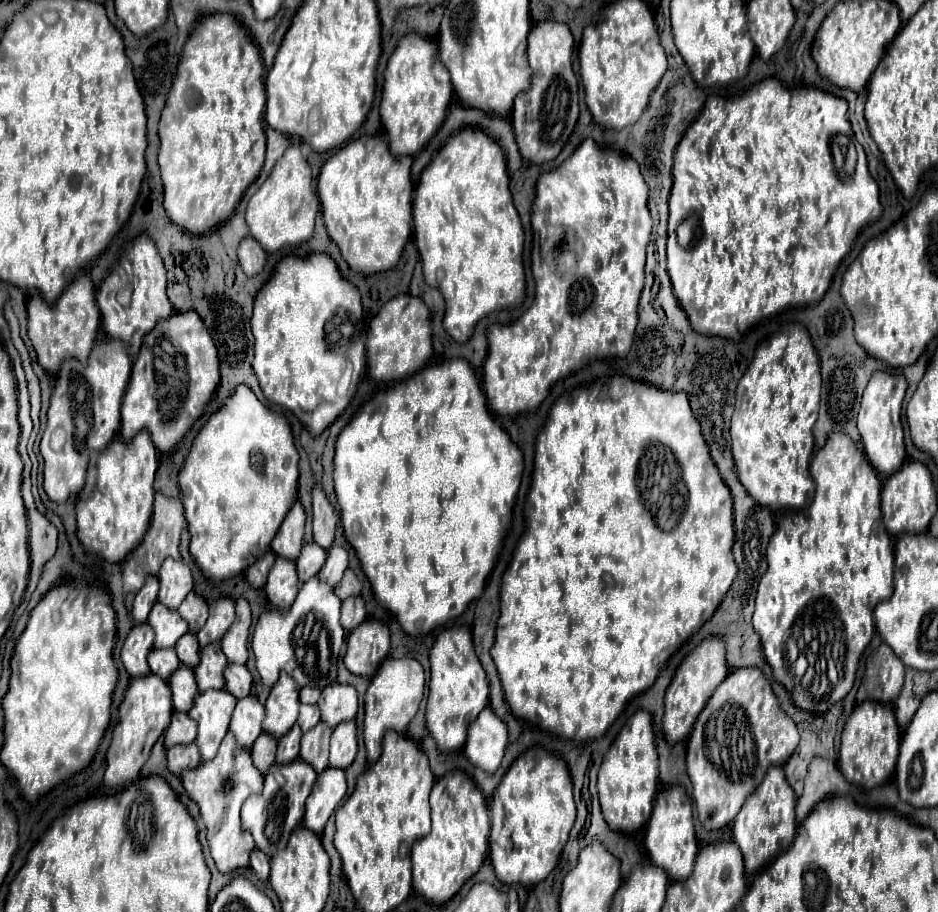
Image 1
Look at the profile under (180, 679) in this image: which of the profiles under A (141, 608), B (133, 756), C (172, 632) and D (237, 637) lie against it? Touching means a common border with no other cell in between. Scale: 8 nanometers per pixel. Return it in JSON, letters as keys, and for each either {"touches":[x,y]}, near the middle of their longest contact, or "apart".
{"A":"apart","B":{"touches":[171,695]},"C":"apart","D":"apart"}

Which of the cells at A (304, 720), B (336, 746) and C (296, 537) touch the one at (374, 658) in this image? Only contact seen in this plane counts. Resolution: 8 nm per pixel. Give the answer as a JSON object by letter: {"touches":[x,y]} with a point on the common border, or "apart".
{"A":"apart","B":"apart","C":"apart"}

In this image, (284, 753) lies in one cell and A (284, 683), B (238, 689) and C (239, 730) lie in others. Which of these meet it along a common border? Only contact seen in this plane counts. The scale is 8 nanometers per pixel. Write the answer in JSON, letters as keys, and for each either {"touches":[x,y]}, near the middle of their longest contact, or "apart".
{"A":{"touches":[287,731]},"B":"apart","C":"apart"}

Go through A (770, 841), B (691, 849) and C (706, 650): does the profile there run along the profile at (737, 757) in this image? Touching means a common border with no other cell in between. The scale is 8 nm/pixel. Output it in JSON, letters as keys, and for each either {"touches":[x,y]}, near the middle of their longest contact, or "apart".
{"A":{"touches":[753,790]},"B":{"touches":[691,798]},"C":{"touches":[705,705]}}

